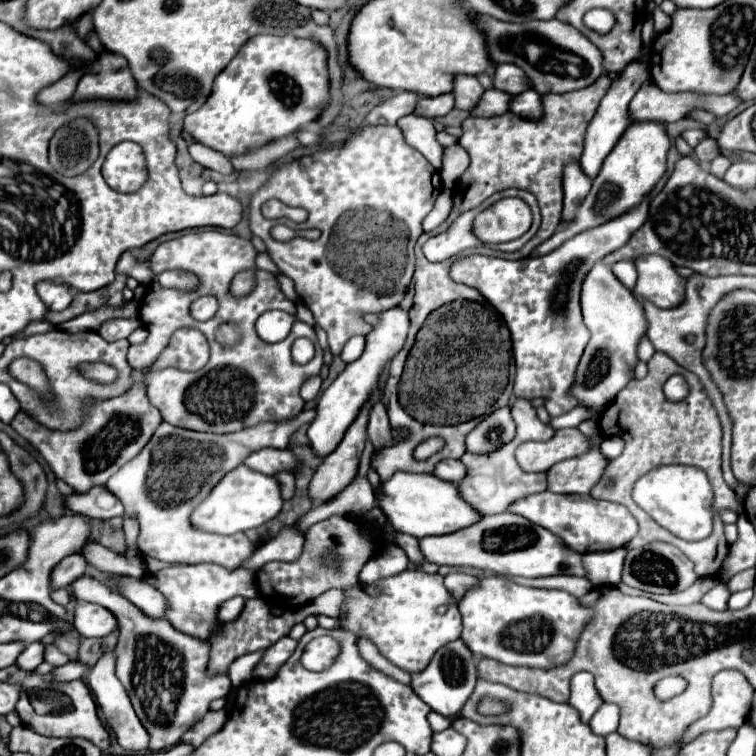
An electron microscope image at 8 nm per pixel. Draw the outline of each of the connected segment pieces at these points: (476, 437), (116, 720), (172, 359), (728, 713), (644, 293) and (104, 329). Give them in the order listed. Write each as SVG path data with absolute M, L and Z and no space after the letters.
M498 408L488 414L468 436L466 436L466 450L476 454L486 454L496 450L500 444L506 444L514 438L516 426L510 416L510 408Z
M112 650L112 652L104 652L102 658L100 658L100 660L96 662L96 666L92 668L92 672L88 674L88 686L90 686L90 690L94 692L96 702L100 704L102 714L104 714L108 726L114 730L114 734L116 734L116 738L118 738L118 744L120 744L122 748L130 750L130 752L142 752L142 750L148 748L150 738L148 738L148 732L144 730L142 722L138 720L136 712L132 710L130 698L128 698L124 686L120 684L120 680L116 678L114 668L116 668L116 652L114 652L114 650Z
M186 328L184 332L176 332L172 336L168 348L162 352L156 366L158 368L174 366L180 370L196 372L208 362L208 352L210 348L204 334L200 334L198 330Z
M734 670L718 672L712 682L714 706L704 718L694 722L692 726L712 728L712 730L740 728L748 720L752 694L754 688L740 672Z
M656 254L636 258L638 282L634 288L636 298L648 298L658 308L676 308L684 302L686 282L676 272L674 264Z
M110 318L108 322L102 322L98 332L104 340L108 342L114 342L114 340L122 340L122 338L128 338L136 328L140 328L142 322L140 318Z

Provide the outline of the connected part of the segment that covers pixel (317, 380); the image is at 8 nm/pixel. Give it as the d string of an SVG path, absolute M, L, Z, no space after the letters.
M314 376L314 378L308 378L304 384L302 384L302 398L308 402L308 400L314 400L320 392L320 384L322 384L322 378L320 376Z

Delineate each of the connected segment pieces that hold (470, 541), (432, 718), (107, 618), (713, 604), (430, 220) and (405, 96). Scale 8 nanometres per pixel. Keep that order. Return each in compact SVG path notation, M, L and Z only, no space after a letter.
M502 512L494 516L484 516L474 526L458 530L454 534L444 536L426 536L420 540L420 548L428 562L438 566L472 566L480 570L488 570L494 574L508 576L554 576L554 574L570 574L570 576L586 576L582 554L564 546L564 542L554 536L550 530L532 524L530 520L516 516L512 512Z
M430 712L430 714L428 714L428 722L430 722L430 726L432 726L434 732L446 730L446 728L452 724L452 720L448 720L448 718L444 718L444 716L436 714L436 712Z
M78 602L78 622L76 622L76 612L74 612L74 628L88 638L100 638L110 634L116 628L116 618L98 604L88 604L88 602Z
M719 580L713 589L704 594L702 604L706 604L712 610L726 610L728 608L728 598L730 598L730 592L726 584L727 581Z
M444 190L444 192L438 196L438 200L436 200L436 204L434 204L434 208L432 208L432 212L424 218L424 232L436 230L436 228L448 218L450 210L452 210L452 196L450 196L450 190Z
M400 92L392 98L388 98L386 102L382 102L380 106L376 106L368 116L366 116L366 122L368 124L396 124L396 120L400 116L406 116L406 114L412 114L414 108L416 108L416 102L420 100L422 96L420 94L412 94L412 92Z

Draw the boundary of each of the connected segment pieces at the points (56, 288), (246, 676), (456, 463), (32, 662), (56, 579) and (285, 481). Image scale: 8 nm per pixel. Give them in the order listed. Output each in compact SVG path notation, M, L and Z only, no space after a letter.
M38 282L36 292L44 300L48 310L64 310L74 298L74 290L60 282Z
M254 652L254 654L248 654L248 656L242 656L240 660L236 660L232 666L230 666L230 680L232 680L232 686L238 688L246 682L252 680L252 672L256 668L256 664L262 660L262 652Z
M442 460L438 466L436 466L436 472L434 476L438 476L440 480L448 480L448 482L454 482L458 484L464 476L466 476L466 466L460 462L460 460Z
M32 642L26 646L26 650L20 654L18 658L18 666L24 670L34 670L36 666L40 666L44 662L44 642Z
M76 552L76 554L70 554L66 556L54 570L52 570L52 588L64 588L68 584L72 584L76 578L84 576L88 570L88 562L86 558Z
M280 472L280 474L276 474L276 478L278 478L280 488L282 488L282 498L284 498L284 500L290 500L290 498L294 496L294 490L296 490L296 480L294 480L294 476L288 474L288 472Z

